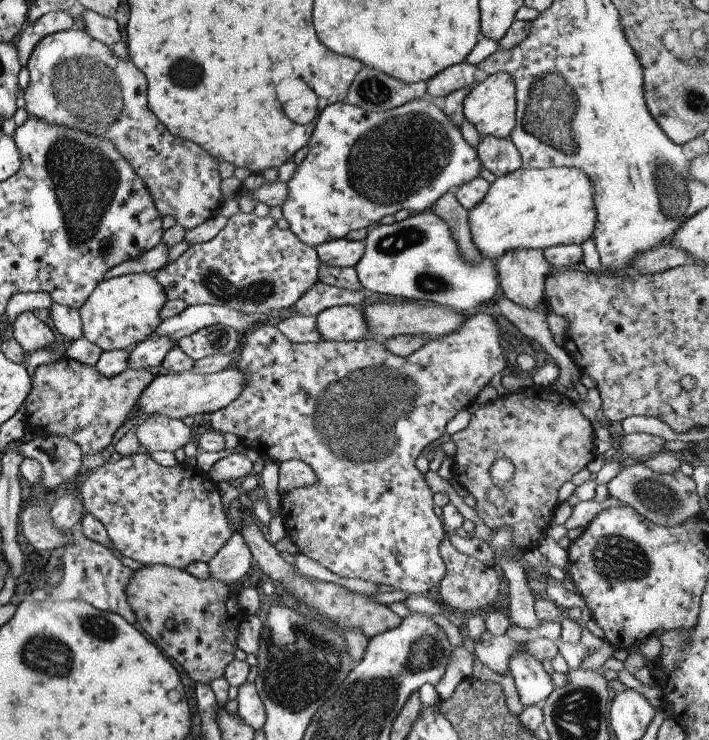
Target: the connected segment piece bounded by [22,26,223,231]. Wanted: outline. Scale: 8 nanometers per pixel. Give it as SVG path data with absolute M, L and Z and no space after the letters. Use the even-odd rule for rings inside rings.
M73 26L39 40L26 61L26 68L29 81L22 98L28 116L41 119L48 125L61 125L108 140L143 181L161 218L173 217L176 224L187 231L218 214L223 204L219 189L221 178L217 170L219 161L209 156L198 144L173 136L155 118L146 103L146 78L128 57L119 59L111 55L103 43Z

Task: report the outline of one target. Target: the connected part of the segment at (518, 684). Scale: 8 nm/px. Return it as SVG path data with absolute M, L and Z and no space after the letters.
M527 651L511 654L508 662L517 696L523 706L535 705L553 692L549 674L543 669L540 660Z

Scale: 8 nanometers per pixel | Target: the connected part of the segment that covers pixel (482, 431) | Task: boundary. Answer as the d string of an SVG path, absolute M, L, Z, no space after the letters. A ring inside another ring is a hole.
M533 384L530 387L523 388L521 391L517 391L516 393L507 393L501 397L497 397L494 401L489 401L484 405L481 405L479 409L470 416L470 422L467 427L457 431L456 433L450 433L449 440L451 440L456 446L456 452L450 460L450 464L452 466L451 473L453 474L455 481L458 481L459 486L461 486L461 488L465 488L465 490L475 499L474 510L477 512L477 516L481 519L481 522L487 525L487 528L490 528L491 531L499 527L509 527L512 530L512 543L515 543L517 548L525 551L527 549L537 547L539 540L546 536L545 531L552 522L554 508L559 504L557 501L557 490L561 488L561 484L563 484L566 480L570 480L570 478L574 474L577 474L577 472L579 472L582 468L586 468L586 464L595 457L596 451L593 444L594 433L595 431L591 429L591 423L589 423L589 421L581 415L579 409L575 407L575 404L570 401L569 398L565 395L556 393L549 387L538 387ZM501 458L511 462L511 466L513 466L513 473L509 480L499 484L489 475L489 468L493 466L493 462L495 462L495 460L501 460Z

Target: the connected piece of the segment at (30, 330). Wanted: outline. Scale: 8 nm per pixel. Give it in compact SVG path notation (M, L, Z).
M31 311L16 316L12 324L13 338L24 352L32 353L45 348L54 341L52 331L44 322L37 319Z

